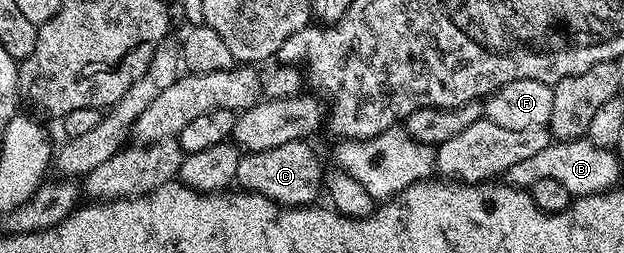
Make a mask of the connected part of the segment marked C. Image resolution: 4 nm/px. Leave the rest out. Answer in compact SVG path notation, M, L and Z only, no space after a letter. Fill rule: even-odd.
M296 139L287 141L287 145L275 145L275 149L242 154L235 180L236 186L240 190L267 197L283 207L307 207L316 204L318 202L317 194L320 196L323 191L323 166L321 167L316 153L308 147L309 145L306 140Z

